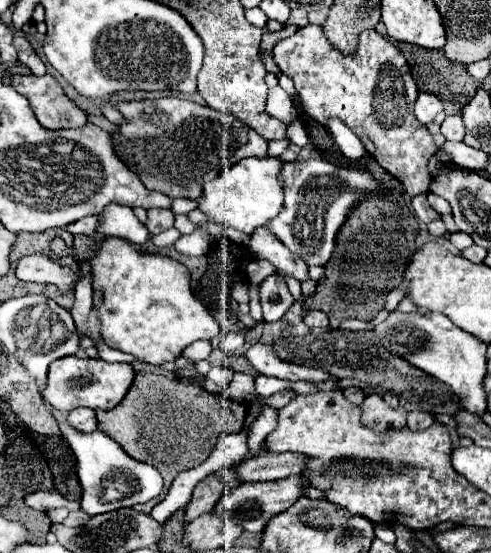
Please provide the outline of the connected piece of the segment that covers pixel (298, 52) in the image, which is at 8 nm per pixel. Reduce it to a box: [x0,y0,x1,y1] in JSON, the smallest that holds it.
[274,24,438,196]

